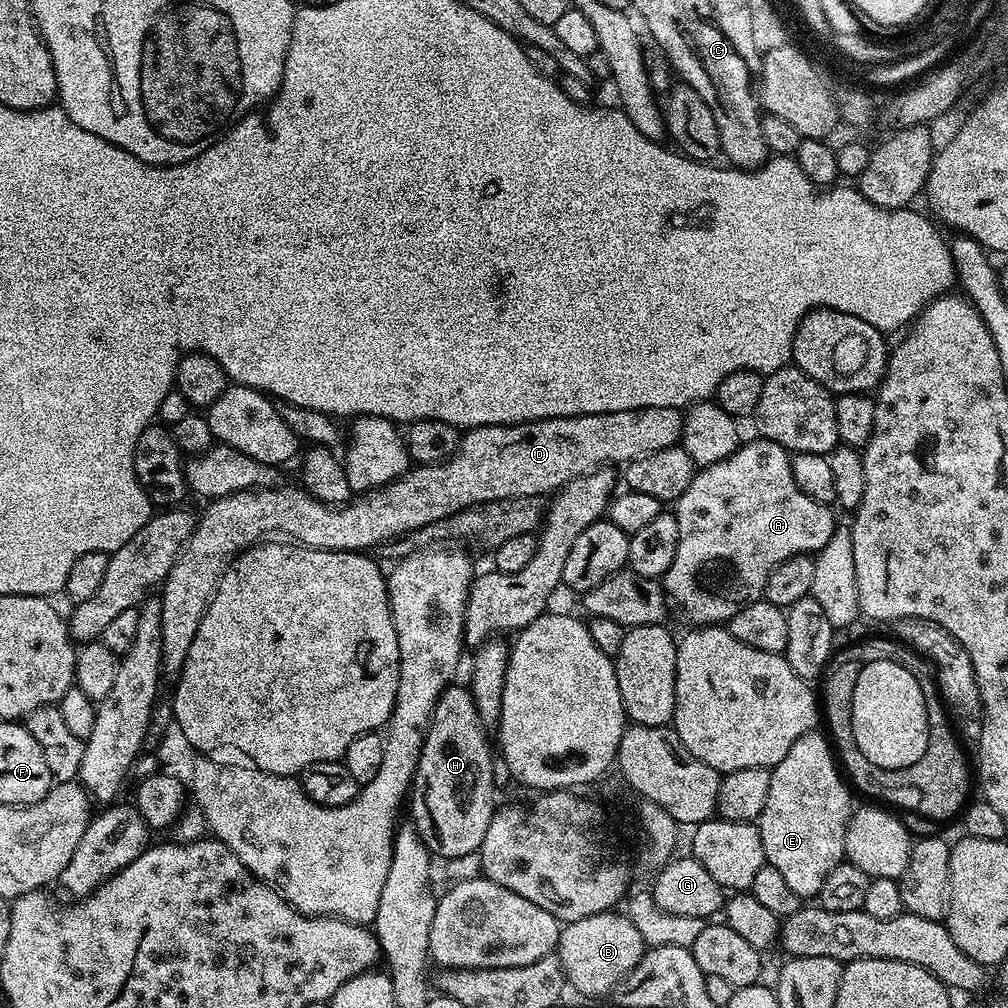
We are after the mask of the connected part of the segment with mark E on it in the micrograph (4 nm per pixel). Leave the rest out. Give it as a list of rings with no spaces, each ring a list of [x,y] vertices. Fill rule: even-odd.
[[[813,730],[798,738],[786,758],[771,769],[770,795],[758,821],[766,863],[780,871],[801,898],[819,897],[823,880],[845,859],[846,830],[854,811],[853,793],[838,767],[833,745],[827,735],[818,733]]]

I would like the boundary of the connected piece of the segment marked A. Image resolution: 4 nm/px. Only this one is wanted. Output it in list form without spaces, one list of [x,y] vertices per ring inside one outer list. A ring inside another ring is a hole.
[[[755,439],[749,444],[748,441],[741,443],[730,458],[722,458],[722,462],[699,469],[690,486],[686,486],[683,494],[674,501],[680,541],[678,554],[674,554],[674,562],[662,583],[675,611],[677,608],[689,620],[689,625],[727,625],[738,610],[763,597],[766,582],[779,564],[786,562],[786,558],[820,552],[838,527],[829,505],[814,502],[798,490],[788,449],[773,440]]]

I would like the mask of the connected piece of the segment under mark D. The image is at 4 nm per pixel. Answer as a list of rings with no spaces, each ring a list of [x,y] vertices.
[[[640,408],[625,412],[586,414],[535,420],[529,424],[495,424],[469,428],[461,435],[460,447],[443,464],[421,464],[409,467],[394,482],[385,488],[357,495],[346,504],[333,506],[316,500],[303,487],[258,488],[250,492],[235,492],[217,500],[205,503],[204,513],[199,513],[196,529],[184,545],[180,557],[174,562],[170,574],[164,579],[159,593],[162,602],[162,668],[165,673],[178,674],[184,668],[190,642],[198,634],[204,612],[212,593],[222,575],[222,569],[245,548],[261,543],[267,532],[277,532],[277,537],[303,544],[306,548],[325,548],[331,552],[355,552],[372,550],[375,544],[387,545],[397,538],[415,534],[427,524],[437,524],[456,512],[475,508],[478,504],[489,504],[491,500],[505,500],[519,496],[543,496],[555,493],[585,472],[593,472],[605,466],[624,466],[629,460],[637,460],[651,452],[666,450],[679,445],[684,412],[678,408]]]

